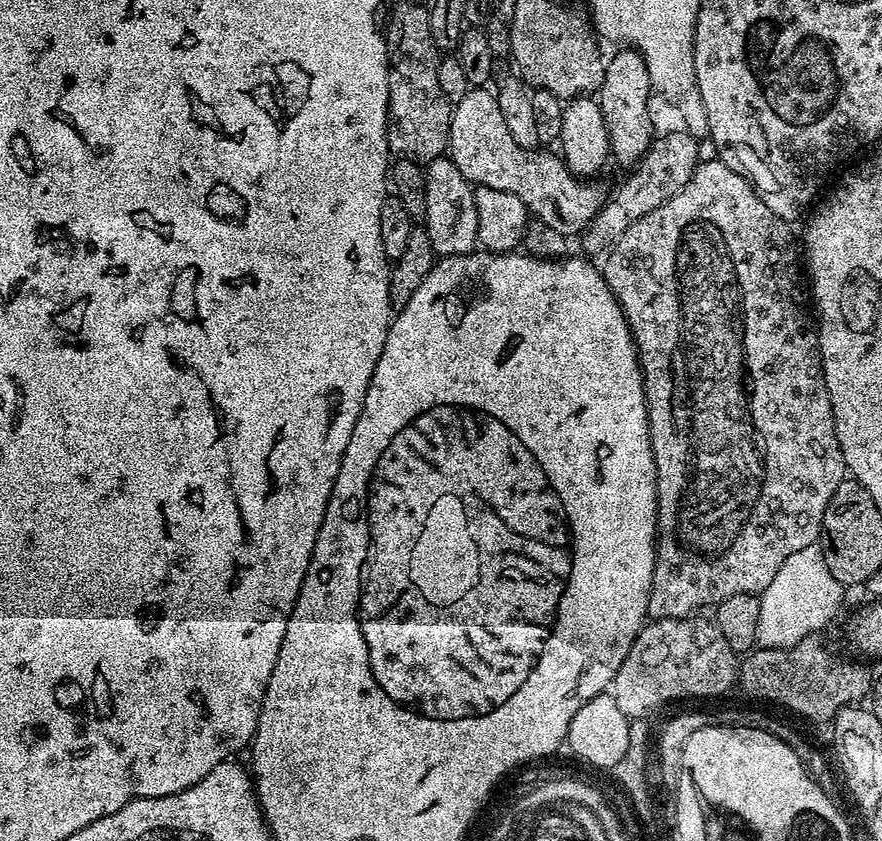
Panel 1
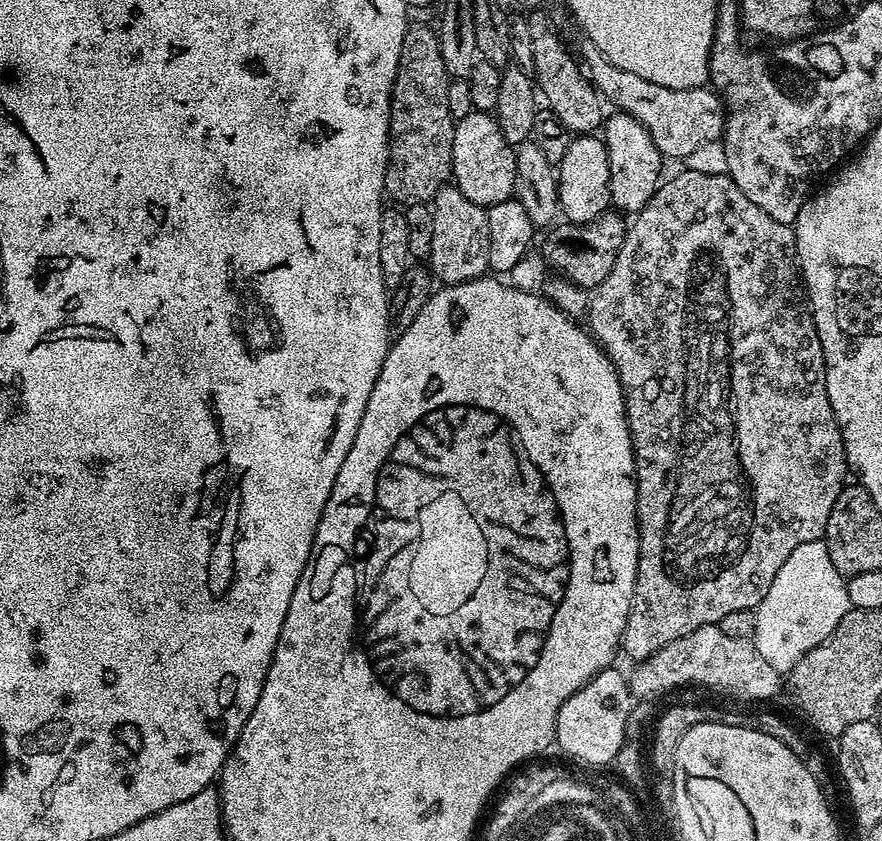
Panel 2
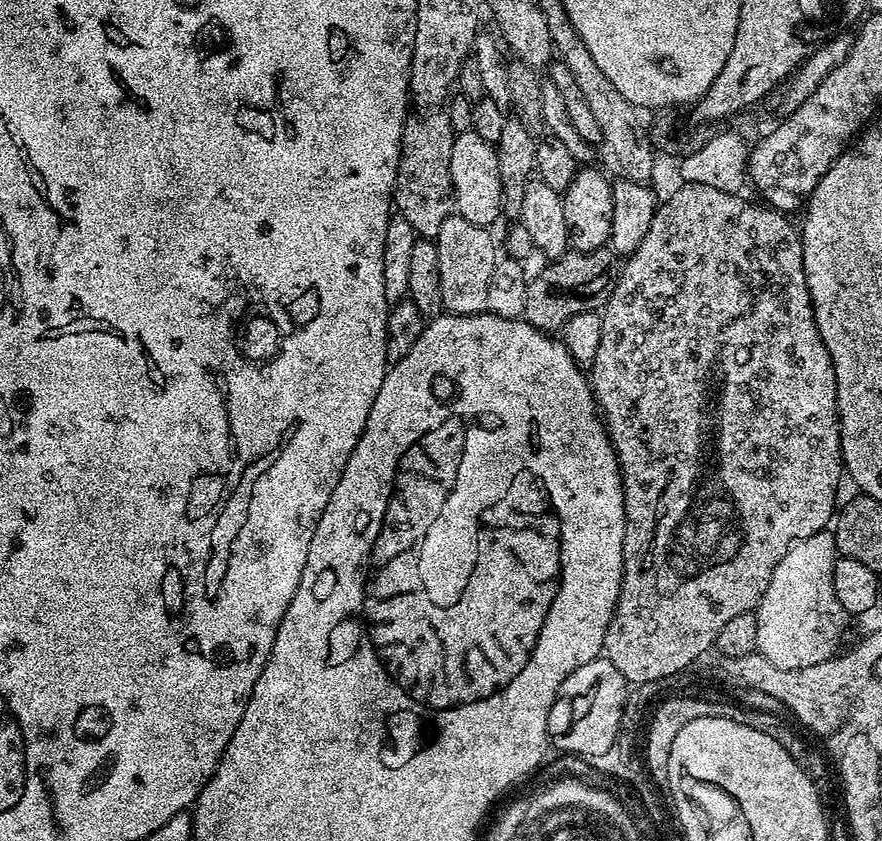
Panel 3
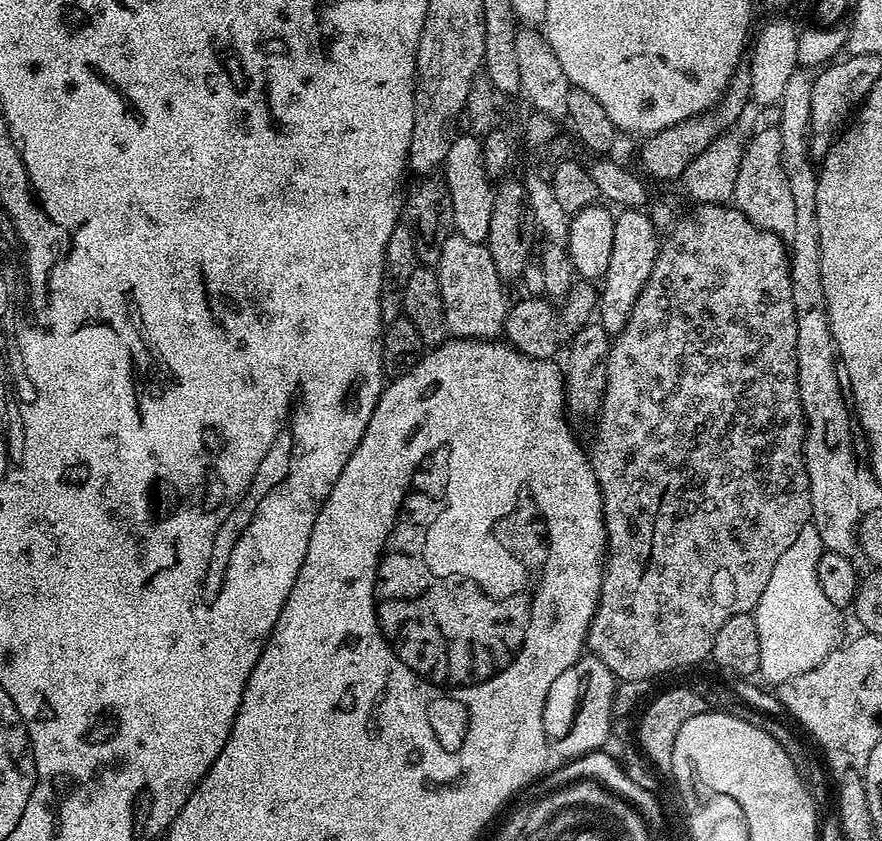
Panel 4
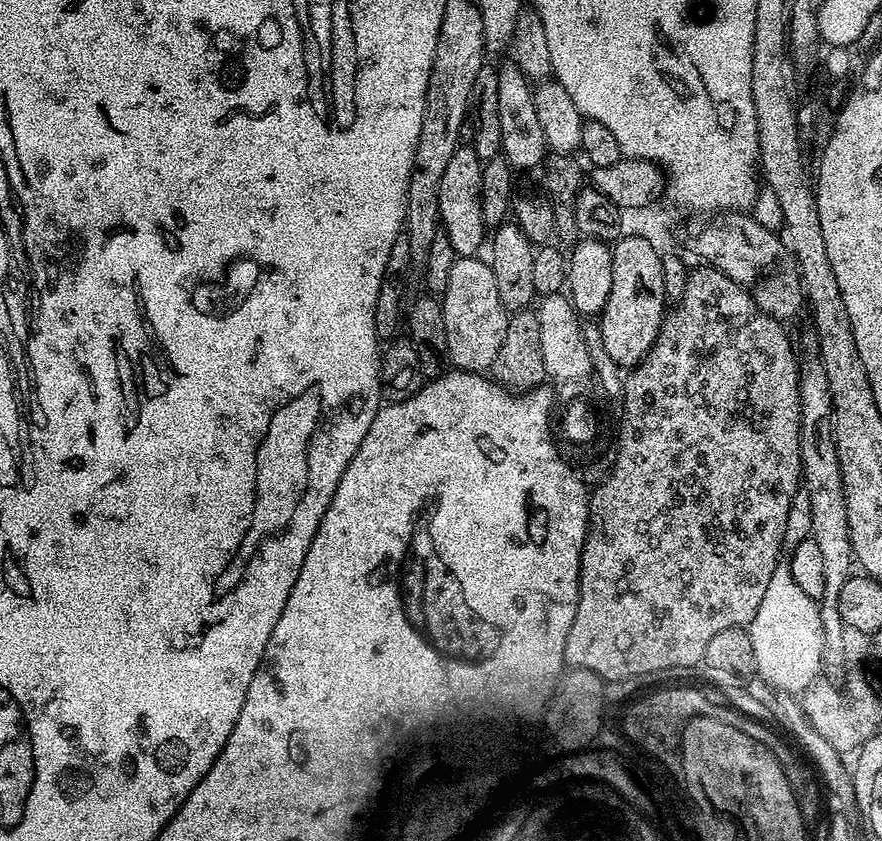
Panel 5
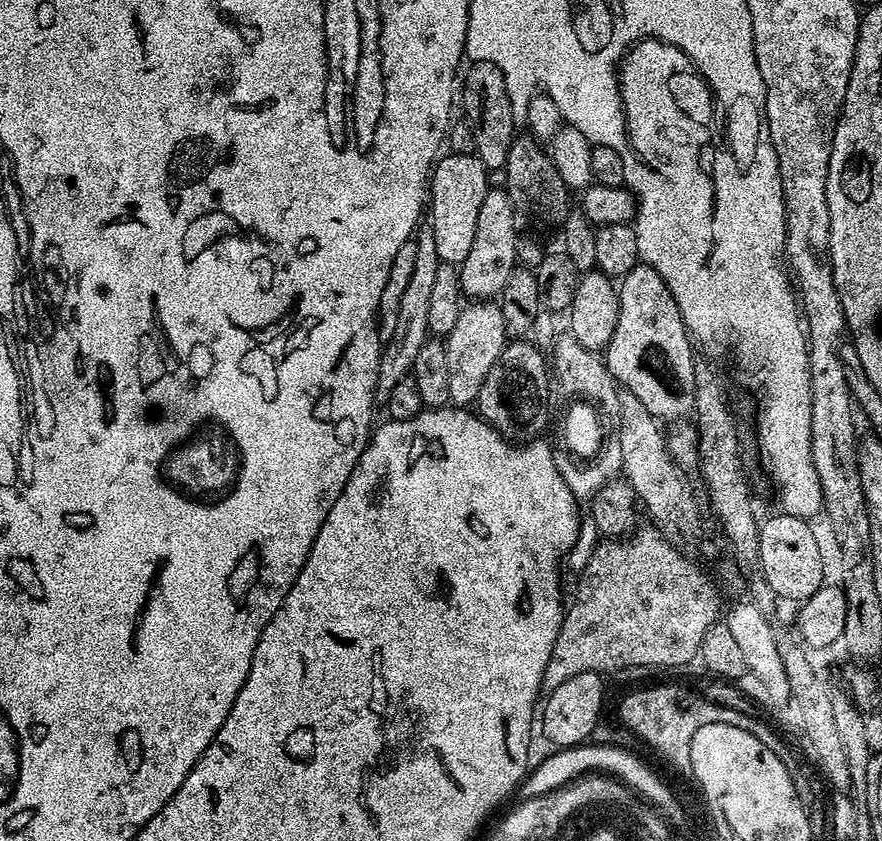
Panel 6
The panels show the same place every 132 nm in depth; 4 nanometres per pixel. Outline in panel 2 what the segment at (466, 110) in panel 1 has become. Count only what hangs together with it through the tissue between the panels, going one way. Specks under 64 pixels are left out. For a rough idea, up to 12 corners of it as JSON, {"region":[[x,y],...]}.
{"region":[[495,115],[455,121],[452,180],[475,204],[511,200],[516,153]]}

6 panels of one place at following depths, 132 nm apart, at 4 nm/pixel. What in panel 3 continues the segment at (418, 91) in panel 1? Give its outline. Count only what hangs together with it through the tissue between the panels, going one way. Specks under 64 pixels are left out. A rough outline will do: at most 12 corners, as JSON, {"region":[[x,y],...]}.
{"region":[[447,111],[404,122],[394,208],[417,237],[454,212]]}

